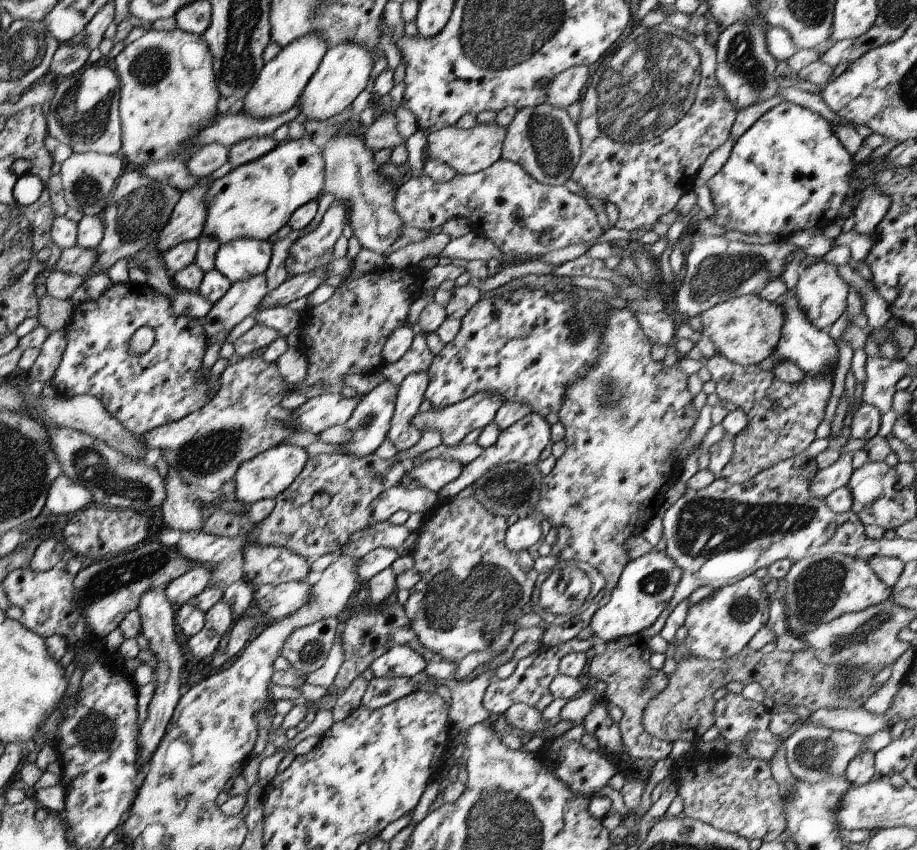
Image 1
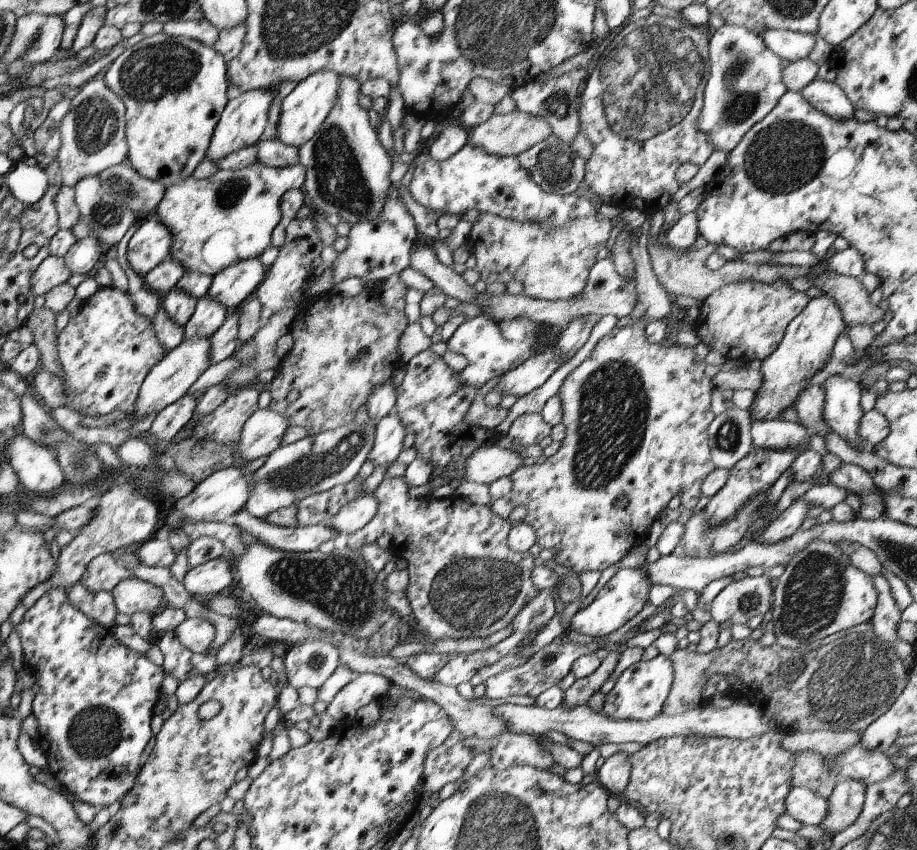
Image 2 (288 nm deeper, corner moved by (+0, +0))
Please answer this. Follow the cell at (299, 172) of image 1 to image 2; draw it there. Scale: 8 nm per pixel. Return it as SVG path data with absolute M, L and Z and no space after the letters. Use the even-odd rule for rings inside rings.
M253 164L243 170L219 170L205 180L179 180L165 188L165 196L153 210L155 220L159 220L171 234L169 246L169 260L177 262L185 272L195 272L199 276L217 276L225 268L255 260L261 256L265 248L271 246L271 230L281 220L279 202L287 190L299 190L305 184L305 168L301 164L287 166L287 168L269 168L263 164Z

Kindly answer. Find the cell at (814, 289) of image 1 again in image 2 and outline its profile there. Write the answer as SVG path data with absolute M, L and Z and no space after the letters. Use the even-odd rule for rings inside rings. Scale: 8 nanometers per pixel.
M819 296L815 300L811 300L803 312L799 312L799 316L795 316L791 320L791 324L787 326L779 348L775 348L775 352L771 352L771 356L767 356L763 362L757 364L757 368L761 370L761 386L755 392L753 404L751 404L751 420L753 422L771 422L771 420L779 420L781 412L785 408L793 408L799 394L811 386L809 380L815 372L823 370L821 366L827 366L835 340L841 334L841 330L845 328L843 316L839 312L839 306L835 304L833 298L829 296Z

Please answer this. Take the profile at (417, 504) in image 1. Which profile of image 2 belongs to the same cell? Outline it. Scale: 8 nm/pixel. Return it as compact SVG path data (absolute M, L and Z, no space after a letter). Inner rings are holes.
M371 494L357 496L351 502L343 504L327 526L335 534L355 534L357 530L361 530L365 524L373 520L375 510L377 510L377 500Z

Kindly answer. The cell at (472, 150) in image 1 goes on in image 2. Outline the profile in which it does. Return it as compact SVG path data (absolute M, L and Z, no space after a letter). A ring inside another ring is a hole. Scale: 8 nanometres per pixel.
M513 110L513 112L503 114L503 116L493 114L485 124L479 124L479 128L467 130L467 134L469 134L467 144L483 148L489 154L495 154L495 156L519 156L525 150L529 150L531 146L535 146L535 144L543 142L545 138L549 138L553 132L551 132L549 122L543 116L533 116L533 114L523 114L523 112Z

